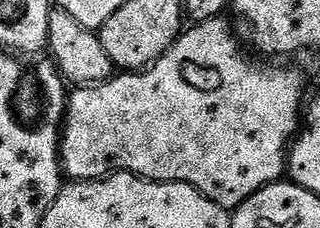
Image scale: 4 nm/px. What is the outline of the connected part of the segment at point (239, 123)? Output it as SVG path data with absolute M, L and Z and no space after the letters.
M220 16L211 21L191 24L185 31L179 33L172 47L168 47L168 51L159 61L155 61L153 65L141 71L122 71L100 85L84 85L75 88L68 97L66 120L62 126L60 142L65 176L74 181L97 181L111 171L118 170L123 173L135 173L137 177L147 177L150 181L188 183L197 187L205 197L212 199L227 211L237 209L266 185L283 180L288 169L288 150L300 129L300 110L303 108L302 73L298 69L281 69L278 66L281 64L278 63L261 65L260 62L246 57L245 51L238 46L238 41L234 38L234 33L226 20L225 16Z

